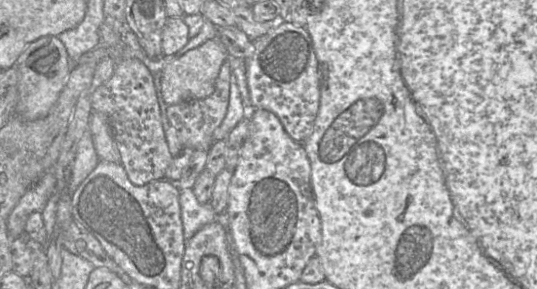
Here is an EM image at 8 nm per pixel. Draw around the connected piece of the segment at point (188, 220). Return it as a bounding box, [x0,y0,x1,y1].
[179,189,218,240]

